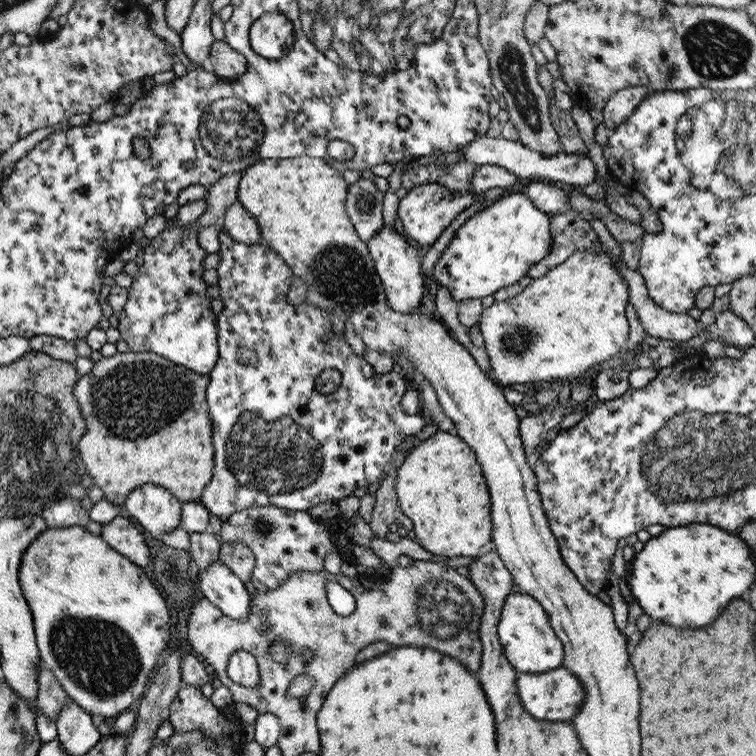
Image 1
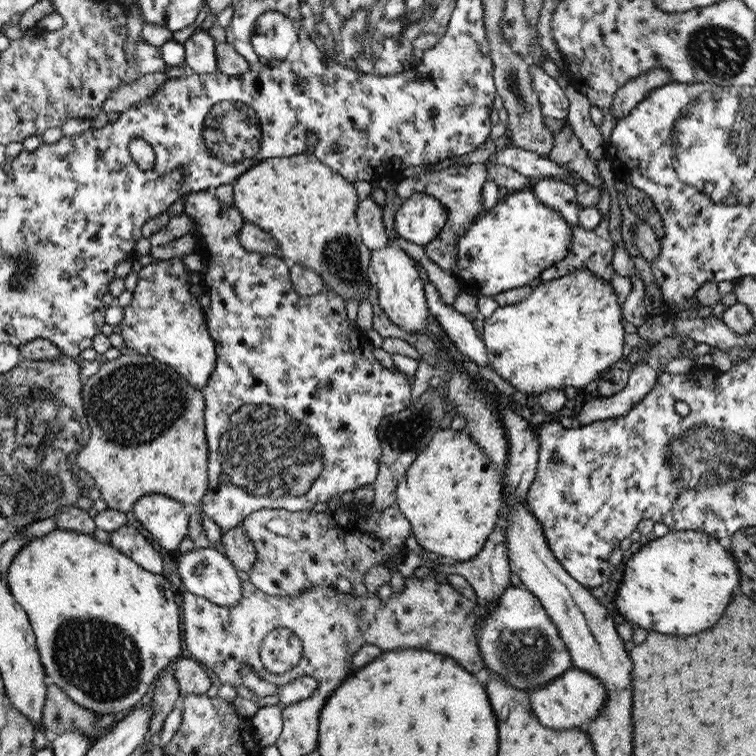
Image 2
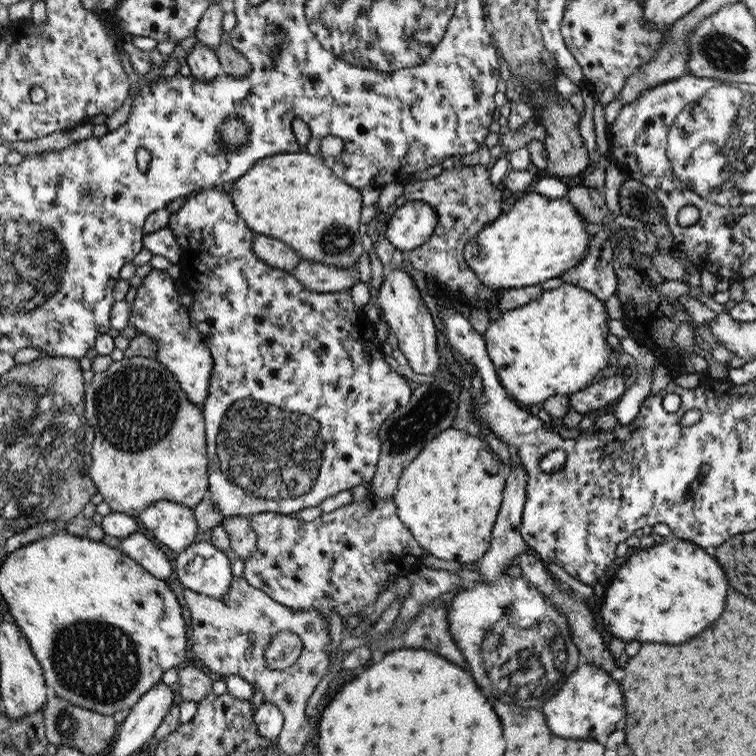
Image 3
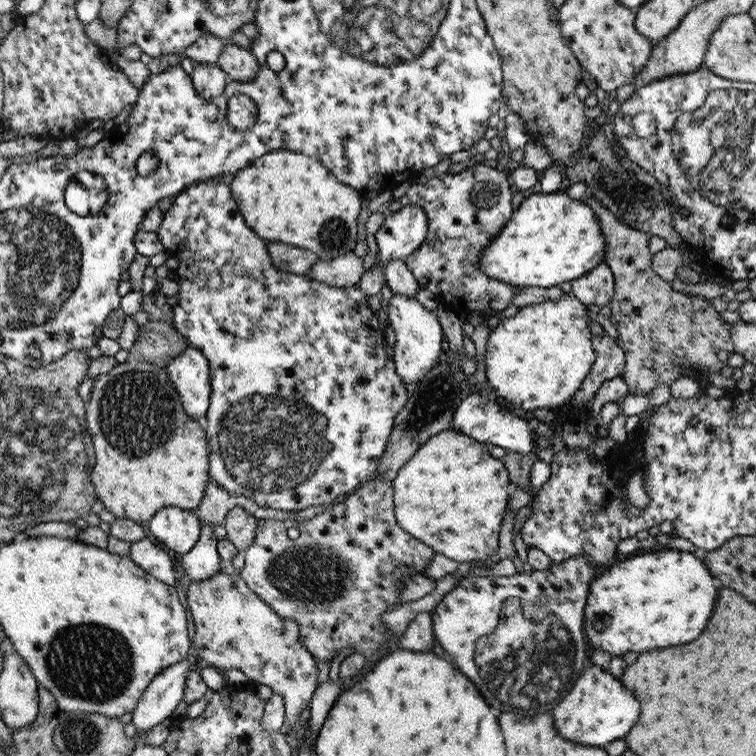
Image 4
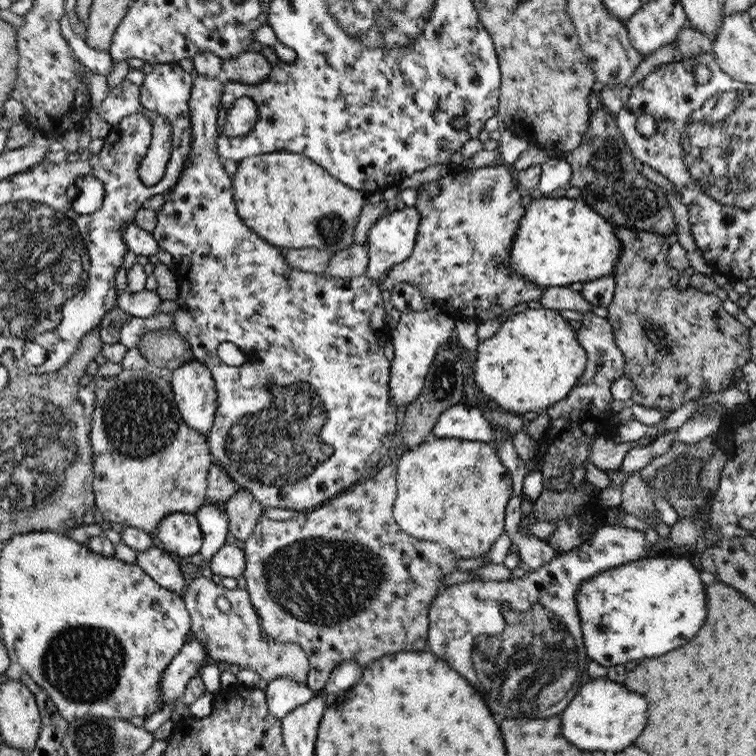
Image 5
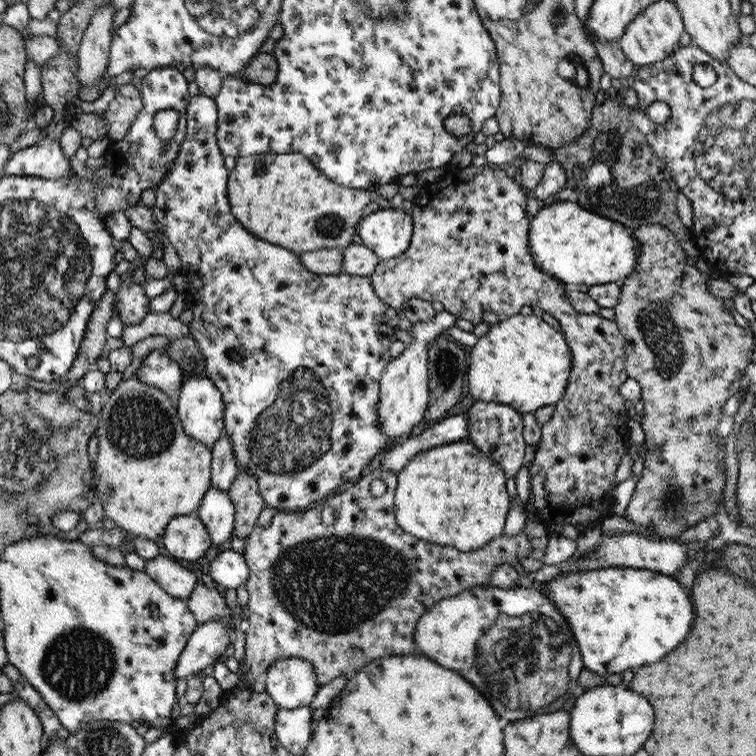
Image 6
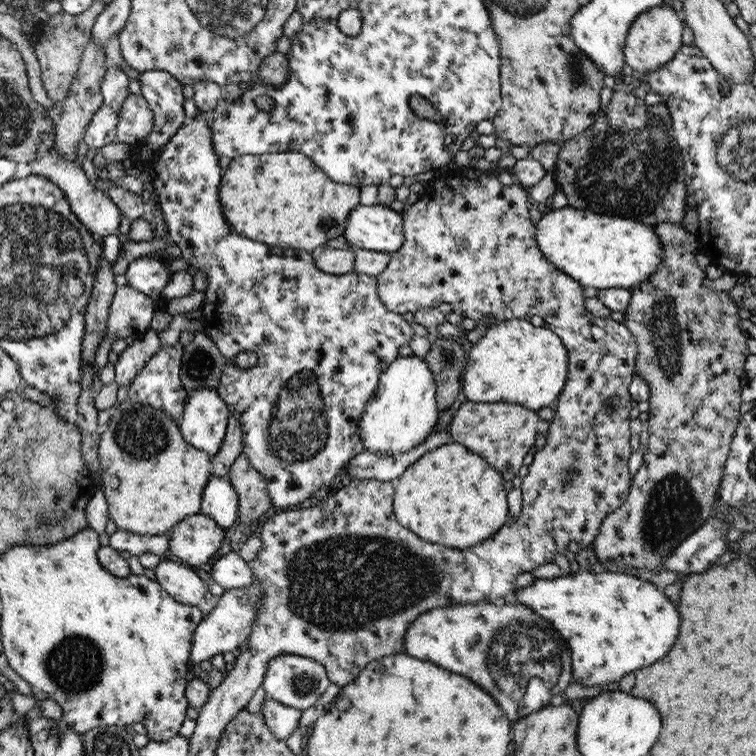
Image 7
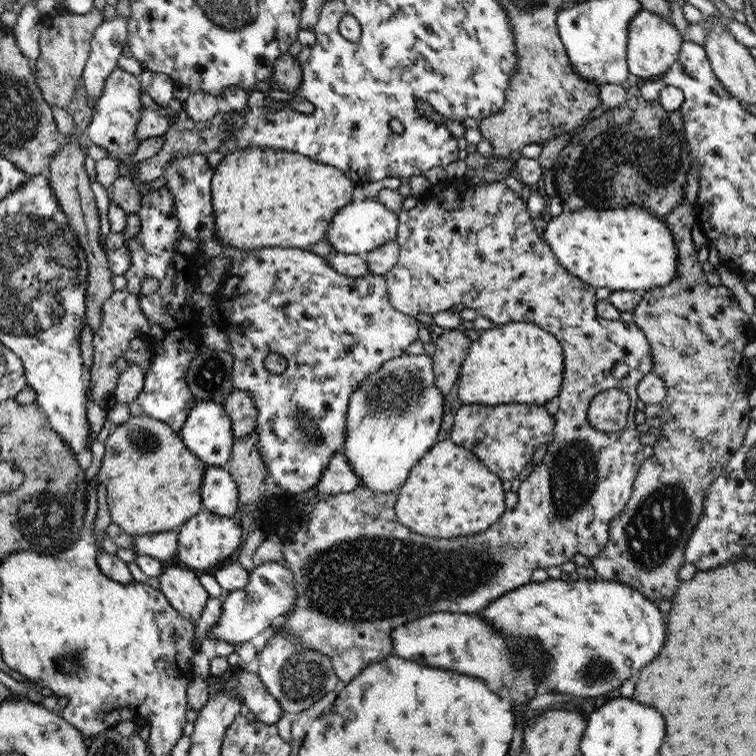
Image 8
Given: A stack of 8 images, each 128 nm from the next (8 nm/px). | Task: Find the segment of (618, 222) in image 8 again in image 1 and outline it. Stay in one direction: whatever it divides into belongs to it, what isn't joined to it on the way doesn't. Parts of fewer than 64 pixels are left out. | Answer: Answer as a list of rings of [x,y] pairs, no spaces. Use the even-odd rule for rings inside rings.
[[[506,192],[498,201],[484,206],[480,211],[470,215],[454,232],[444,253],[434,263],[434,279],[446,286],[452,298],[459,302],[466,298],[484,298],[489,294],[518,283],[522,276],[528,274],[532,265],[542,261],[552,245],[552,226],[548,213],[540,212],[534,202],[524,193]]]

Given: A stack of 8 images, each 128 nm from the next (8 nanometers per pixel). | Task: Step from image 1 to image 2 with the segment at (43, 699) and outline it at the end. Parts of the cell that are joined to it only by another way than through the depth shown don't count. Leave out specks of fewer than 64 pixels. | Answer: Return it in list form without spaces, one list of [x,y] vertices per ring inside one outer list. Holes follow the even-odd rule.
[[[48,683],[42,725],[52,736],[58,736],[68,729],[82,729],[82,733],[96,739],[102,735],[95,728],[95,723],[101,717],[102,715],[76,704],[56,684]]]

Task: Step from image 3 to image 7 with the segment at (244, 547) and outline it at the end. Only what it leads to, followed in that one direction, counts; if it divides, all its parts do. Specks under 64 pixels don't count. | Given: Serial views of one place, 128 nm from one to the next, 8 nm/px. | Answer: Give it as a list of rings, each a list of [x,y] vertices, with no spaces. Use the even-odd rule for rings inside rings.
[[[242,452],[232,462],[228,478],[238,494],[240,522],[242,525],[256,522],[270,508],[272,502],[264,476]]]

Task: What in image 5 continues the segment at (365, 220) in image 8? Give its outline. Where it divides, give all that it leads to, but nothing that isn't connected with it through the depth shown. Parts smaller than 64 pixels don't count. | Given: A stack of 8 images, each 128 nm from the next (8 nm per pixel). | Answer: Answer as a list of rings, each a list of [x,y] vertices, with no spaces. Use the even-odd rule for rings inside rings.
[[[407,207],[403,209],[396,209],[389,213],[386,212],[385,216],[377,218],[376,222],[372,224],[366,240],[366,246],[370,258],[368,269],[366,269],[366,276],[376,283],[378,278],[382,278],[392,266],[404,262],[408,258],[416,246],[416,238],[418,238],[418,228],[420,226],[420,212],[416,207]]]

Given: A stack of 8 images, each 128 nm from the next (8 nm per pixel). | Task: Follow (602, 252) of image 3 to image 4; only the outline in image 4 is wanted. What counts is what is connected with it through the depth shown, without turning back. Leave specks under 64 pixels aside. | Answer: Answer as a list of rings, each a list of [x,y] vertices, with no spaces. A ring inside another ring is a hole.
[[[604,260],[583,277],[570,281],[572,292],[582,303],[606,306],[614,294],[614,275],[610,265]]]

